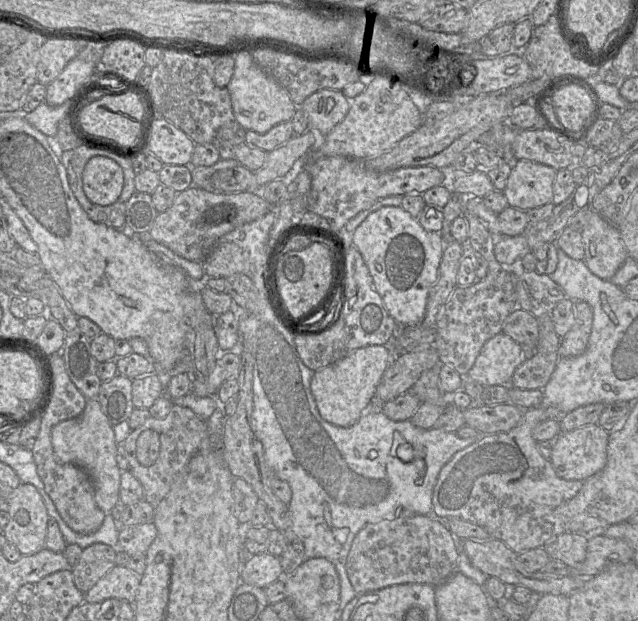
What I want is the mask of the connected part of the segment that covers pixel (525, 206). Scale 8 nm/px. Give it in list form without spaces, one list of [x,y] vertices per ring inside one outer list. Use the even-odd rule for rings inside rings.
[[[515,160],[503,190],[510,207],[529,211],[553,201],[557,171],[531,160]]]

